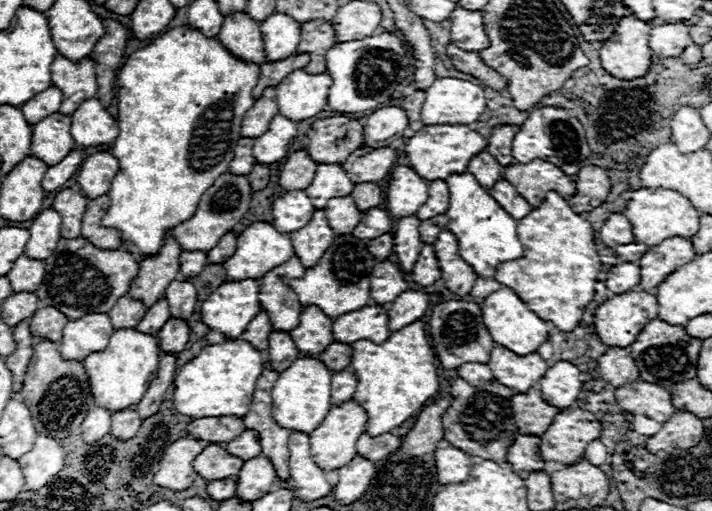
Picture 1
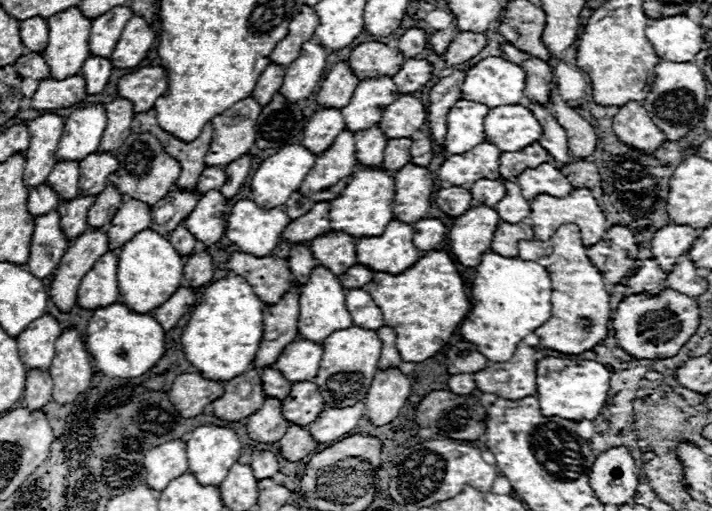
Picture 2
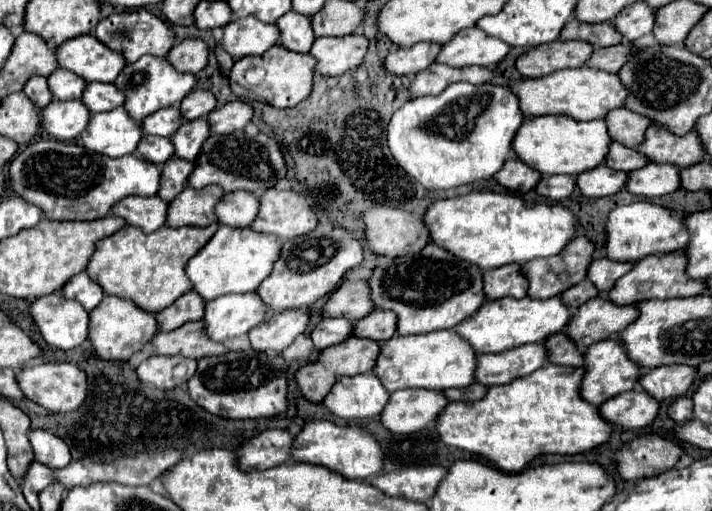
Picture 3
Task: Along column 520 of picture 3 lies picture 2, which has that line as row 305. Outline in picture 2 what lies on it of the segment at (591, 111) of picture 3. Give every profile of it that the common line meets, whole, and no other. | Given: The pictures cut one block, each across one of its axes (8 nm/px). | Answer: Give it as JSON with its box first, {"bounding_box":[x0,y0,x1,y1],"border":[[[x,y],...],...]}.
{"bounding_box":[78,252,118,310],"border":[[[106,252],[82,278],[78,286],[78,306],[84,310],[96,310],[118,302],[116,270],[118,256],[114,252]]]}

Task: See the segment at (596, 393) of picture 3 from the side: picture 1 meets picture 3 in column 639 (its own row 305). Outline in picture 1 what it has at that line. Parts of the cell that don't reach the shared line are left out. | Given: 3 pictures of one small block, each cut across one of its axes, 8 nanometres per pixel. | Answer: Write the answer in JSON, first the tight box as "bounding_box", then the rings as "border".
{"bounding_box":[332,306,390,344],"border":[[[364,306],[356,312],[348,312],[344,316],[338,316],[332,324],[334,340],[338,342],[356,342],[356,340],[372,340],[374,344],[380,344],[390,336],[388,328],[388,308],[386,306]]]}

